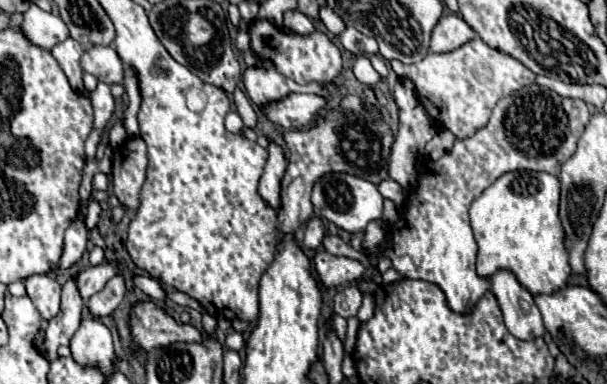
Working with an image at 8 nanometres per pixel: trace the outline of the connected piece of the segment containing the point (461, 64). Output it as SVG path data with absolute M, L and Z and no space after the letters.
M480 37L450 53L430 53L420 63L402 65L400 61L392 61L392 69L398 77L408 77L414 83L416 97L428 117L452 131L456 139L468 139L478 129L486 127L492 109L502 97L532 85L536 79L536 75L518 59L492 49Z

